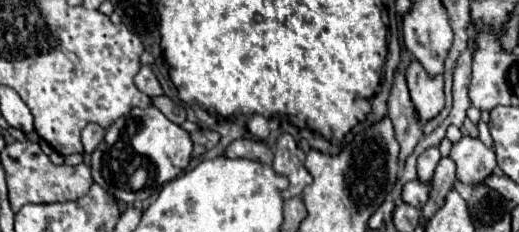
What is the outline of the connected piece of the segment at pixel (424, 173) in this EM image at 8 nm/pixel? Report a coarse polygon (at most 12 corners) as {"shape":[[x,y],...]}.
{"shape":[[439,148],[417,158],[417,174],[429,184],[439,160]]}

